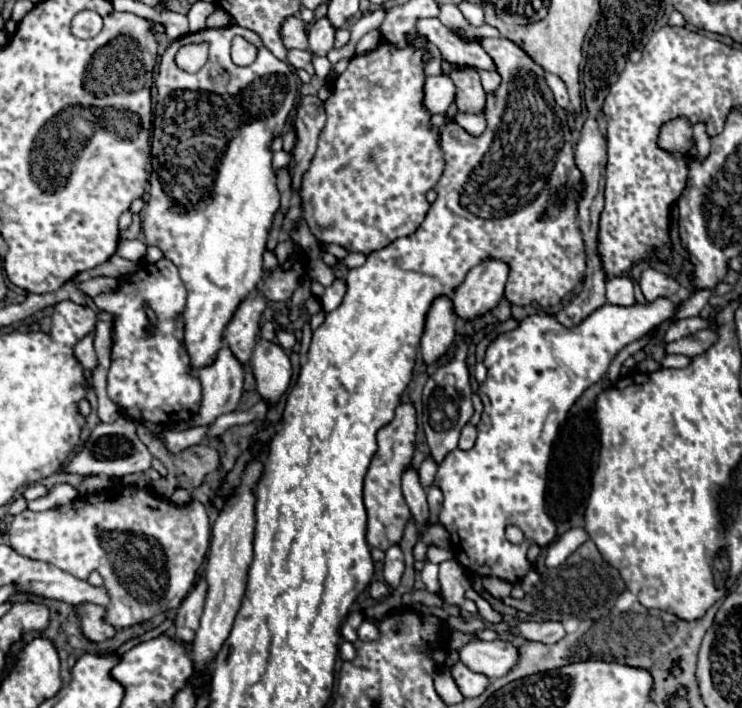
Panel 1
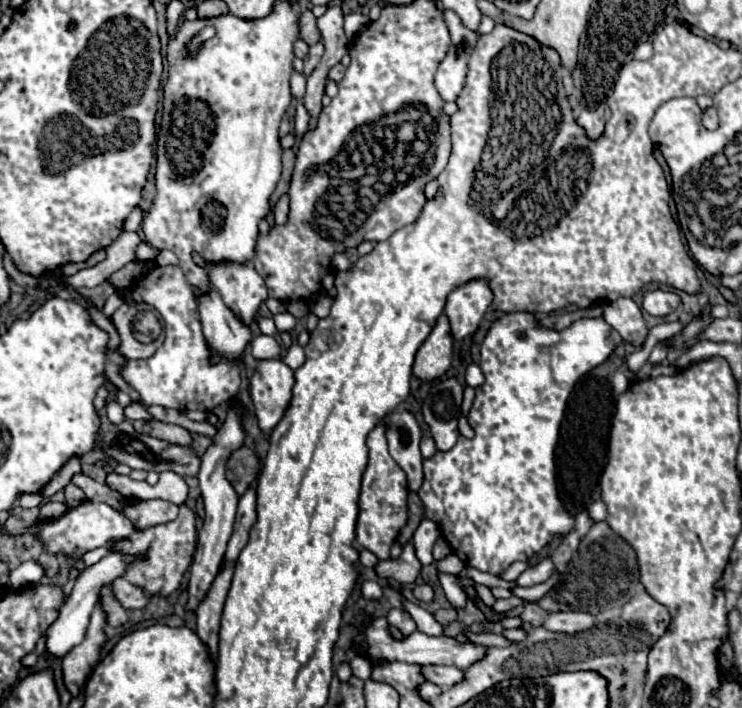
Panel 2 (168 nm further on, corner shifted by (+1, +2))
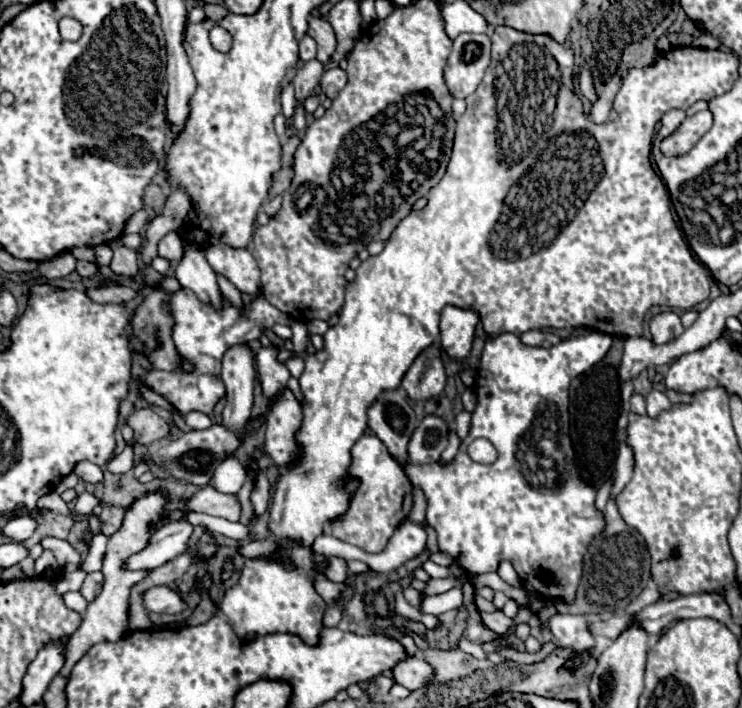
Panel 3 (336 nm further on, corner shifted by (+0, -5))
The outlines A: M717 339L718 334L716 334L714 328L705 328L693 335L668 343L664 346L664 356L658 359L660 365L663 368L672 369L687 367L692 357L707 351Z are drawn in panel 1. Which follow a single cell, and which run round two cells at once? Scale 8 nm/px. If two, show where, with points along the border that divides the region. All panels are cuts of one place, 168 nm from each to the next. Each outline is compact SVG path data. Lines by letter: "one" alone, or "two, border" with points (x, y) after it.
A: two, border (664, 354), (685, 354), (690, 358)

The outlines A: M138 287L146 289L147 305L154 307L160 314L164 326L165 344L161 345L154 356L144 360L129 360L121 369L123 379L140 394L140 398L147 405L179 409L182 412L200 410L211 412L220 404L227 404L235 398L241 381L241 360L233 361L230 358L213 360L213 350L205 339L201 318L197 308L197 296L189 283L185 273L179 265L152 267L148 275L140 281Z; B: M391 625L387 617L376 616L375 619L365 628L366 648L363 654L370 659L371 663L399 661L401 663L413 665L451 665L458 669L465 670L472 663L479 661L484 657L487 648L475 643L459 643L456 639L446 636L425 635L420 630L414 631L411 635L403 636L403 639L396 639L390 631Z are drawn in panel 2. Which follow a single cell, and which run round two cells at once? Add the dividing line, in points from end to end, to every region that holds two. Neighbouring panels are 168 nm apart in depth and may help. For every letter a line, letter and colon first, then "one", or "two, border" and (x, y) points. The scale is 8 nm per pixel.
A: one
B: one

